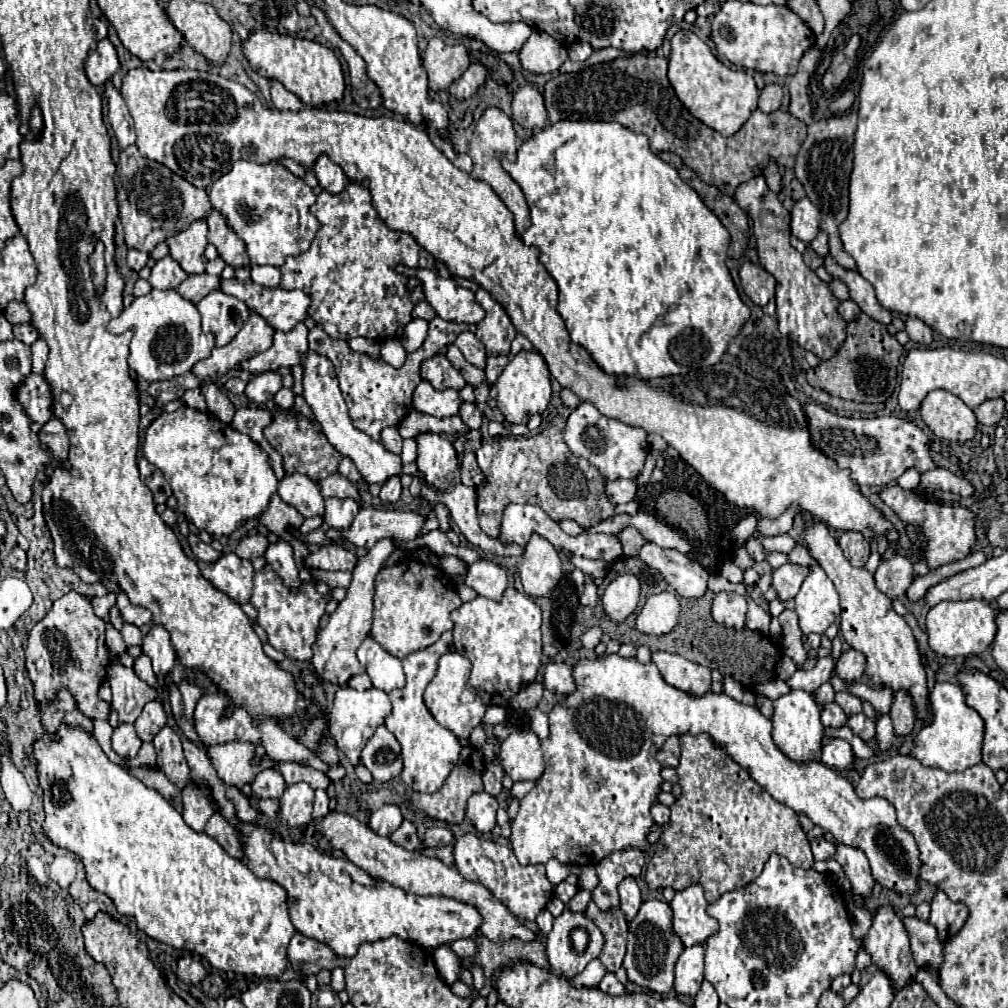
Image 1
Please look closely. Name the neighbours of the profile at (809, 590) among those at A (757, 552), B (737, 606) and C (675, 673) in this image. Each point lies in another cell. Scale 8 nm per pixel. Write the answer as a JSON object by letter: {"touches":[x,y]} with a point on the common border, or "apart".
{"A":"apart","B":"apart","C":"apart"}

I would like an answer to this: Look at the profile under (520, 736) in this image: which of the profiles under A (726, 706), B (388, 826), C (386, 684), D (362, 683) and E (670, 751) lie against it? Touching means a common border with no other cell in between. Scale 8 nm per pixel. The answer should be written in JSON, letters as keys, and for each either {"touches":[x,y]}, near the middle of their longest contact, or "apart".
{"A":{"touches":[543,761]},"B":"apart","C":"apart","D":"apart","E":"apart"}

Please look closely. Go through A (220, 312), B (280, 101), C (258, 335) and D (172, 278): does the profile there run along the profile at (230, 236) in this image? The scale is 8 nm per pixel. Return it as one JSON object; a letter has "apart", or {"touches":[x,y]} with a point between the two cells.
{"A":"apart","B":"apart","C":"apart","D":"apart"}

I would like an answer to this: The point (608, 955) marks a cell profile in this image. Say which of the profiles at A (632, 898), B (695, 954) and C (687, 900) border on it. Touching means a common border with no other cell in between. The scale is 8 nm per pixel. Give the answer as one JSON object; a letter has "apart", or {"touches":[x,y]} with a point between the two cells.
{"A":{"touches":[624,914]},"B":"apart","C":"apart"}

